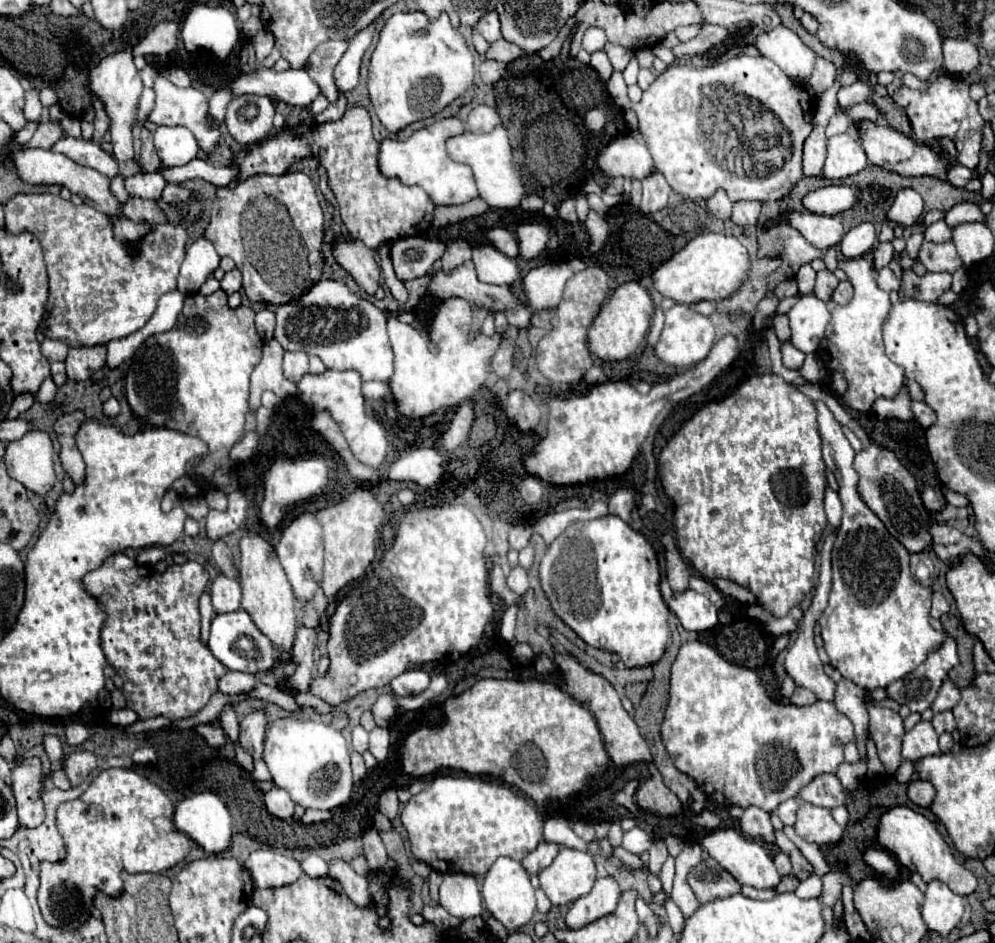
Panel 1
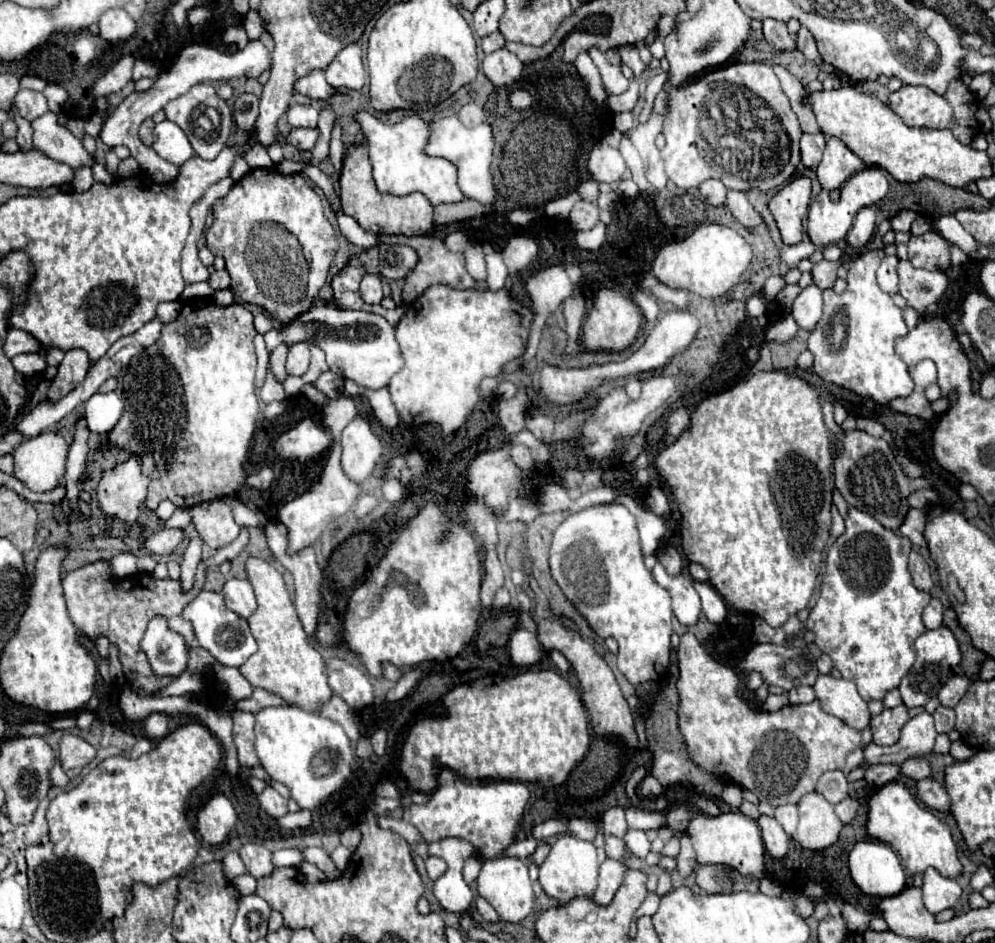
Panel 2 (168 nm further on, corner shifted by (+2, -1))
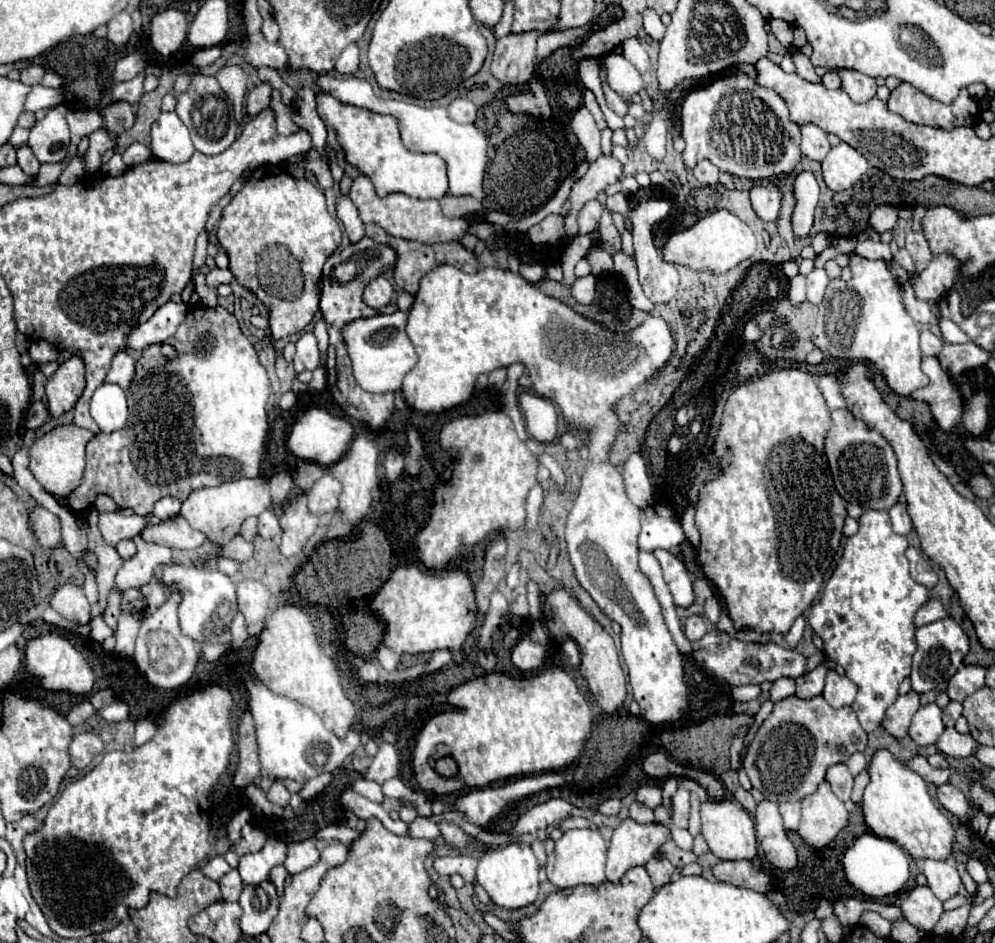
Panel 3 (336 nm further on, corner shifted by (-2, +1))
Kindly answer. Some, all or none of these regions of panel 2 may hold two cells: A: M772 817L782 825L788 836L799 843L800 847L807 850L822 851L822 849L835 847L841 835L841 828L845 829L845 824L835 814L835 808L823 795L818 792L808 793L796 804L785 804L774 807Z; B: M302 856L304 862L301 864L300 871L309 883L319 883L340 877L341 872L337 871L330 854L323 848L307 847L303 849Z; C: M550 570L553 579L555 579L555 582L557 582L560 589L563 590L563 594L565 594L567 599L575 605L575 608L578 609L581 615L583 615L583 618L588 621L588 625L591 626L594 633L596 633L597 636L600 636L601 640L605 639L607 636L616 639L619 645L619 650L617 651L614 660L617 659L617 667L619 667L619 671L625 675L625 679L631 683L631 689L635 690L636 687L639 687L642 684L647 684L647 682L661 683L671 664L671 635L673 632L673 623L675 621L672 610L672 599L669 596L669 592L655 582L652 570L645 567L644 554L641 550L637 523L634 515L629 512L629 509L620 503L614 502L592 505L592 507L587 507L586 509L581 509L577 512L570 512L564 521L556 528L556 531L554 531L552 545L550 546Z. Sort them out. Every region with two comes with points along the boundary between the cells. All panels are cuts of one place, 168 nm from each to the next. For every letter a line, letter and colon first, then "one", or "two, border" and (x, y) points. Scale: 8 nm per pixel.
A: two, border (796, 804), (798, 820), (791, 836)
B: two, border (304, 862), (307, 861), (316, 865), (328, 879)
C: one

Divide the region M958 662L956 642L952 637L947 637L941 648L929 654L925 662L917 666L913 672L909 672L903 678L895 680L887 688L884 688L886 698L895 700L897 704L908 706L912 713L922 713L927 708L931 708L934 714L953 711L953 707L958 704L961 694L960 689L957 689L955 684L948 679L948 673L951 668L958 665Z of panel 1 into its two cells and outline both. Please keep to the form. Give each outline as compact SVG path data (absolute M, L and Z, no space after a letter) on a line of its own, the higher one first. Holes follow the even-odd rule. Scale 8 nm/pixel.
M947 637L941 648L929 654L913 672L884 688L886 698L908 706L912 713L922 713L932 706L943 681L958 662L956 642Z
M945 679L930 708L934 714L953 711L953 707L958 704L960 698L960 689L957 689L950 679Z

